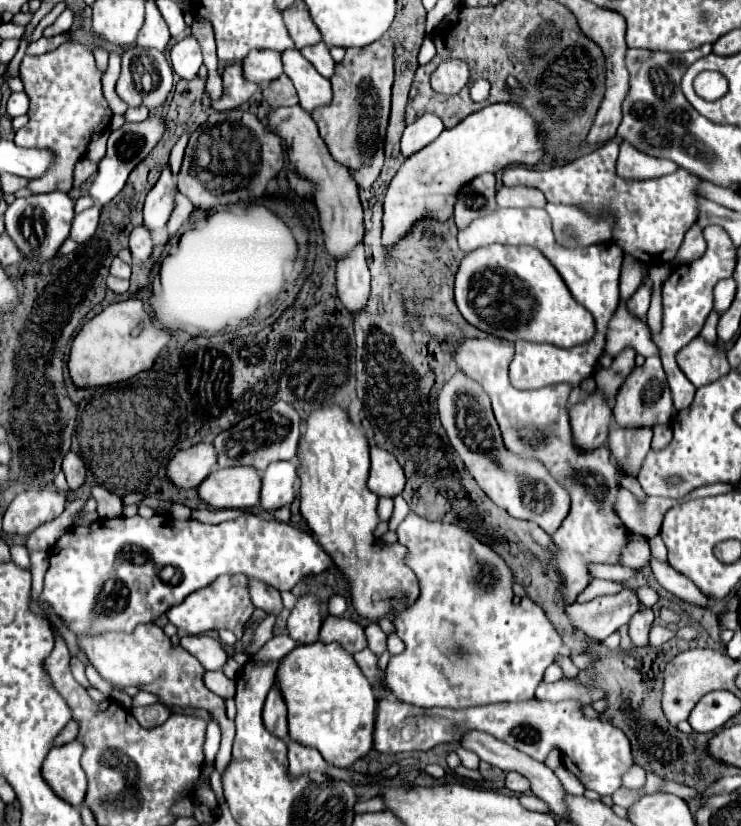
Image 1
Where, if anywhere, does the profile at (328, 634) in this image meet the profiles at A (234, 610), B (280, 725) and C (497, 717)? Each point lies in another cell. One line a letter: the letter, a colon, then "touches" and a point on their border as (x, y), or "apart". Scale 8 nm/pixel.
A: apart
B: apart
C: touches (360, 650)

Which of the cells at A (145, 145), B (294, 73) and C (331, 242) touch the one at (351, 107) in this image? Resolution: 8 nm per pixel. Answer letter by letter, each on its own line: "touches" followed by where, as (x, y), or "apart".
A: apart
B: touches (332, 98)
C: touches (330, 152)

